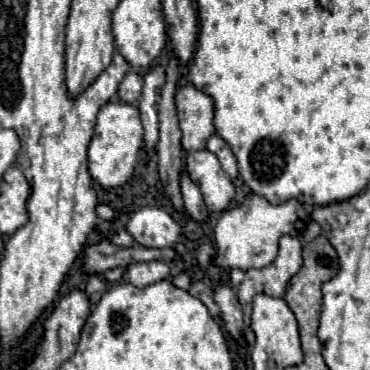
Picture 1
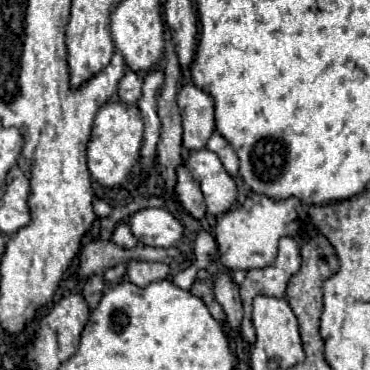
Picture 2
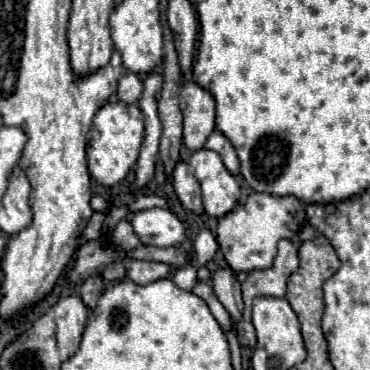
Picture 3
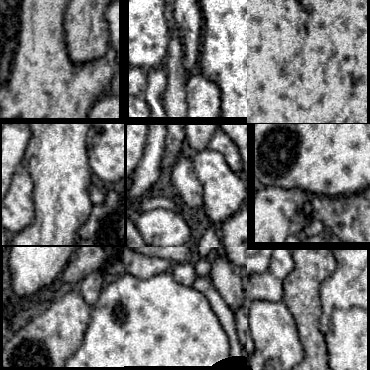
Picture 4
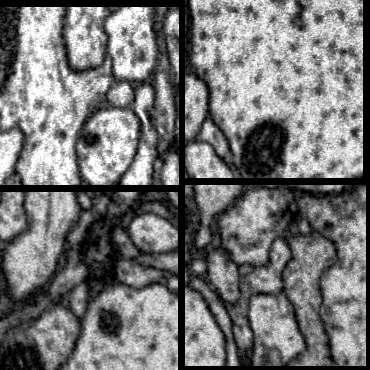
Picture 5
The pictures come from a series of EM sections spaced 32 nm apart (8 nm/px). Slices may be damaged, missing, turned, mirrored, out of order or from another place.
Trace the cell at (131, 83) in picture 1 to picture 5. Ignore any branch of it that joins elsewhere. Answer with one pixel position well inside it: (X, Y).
(122, 95)

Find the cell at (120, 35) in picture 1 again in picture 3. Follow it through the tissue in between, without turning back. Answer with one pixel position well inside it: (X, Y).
(137, 34)

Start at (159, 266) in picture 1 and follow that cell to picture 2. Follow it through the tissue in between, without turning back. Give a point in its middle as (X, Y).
(141, 274)

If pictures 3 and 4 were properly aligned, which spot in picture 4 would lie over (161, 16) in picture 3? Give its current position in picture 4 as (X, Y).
(166, 9)

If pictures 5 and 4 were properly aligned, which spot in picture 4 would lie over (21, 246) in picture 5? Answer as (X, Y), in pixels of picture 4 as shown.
(31, 237)

